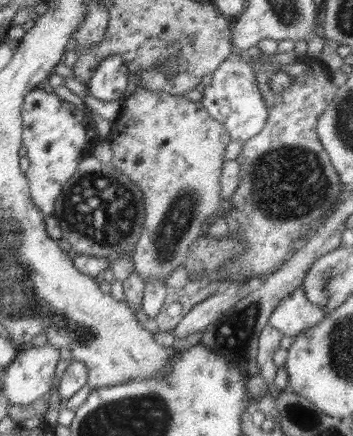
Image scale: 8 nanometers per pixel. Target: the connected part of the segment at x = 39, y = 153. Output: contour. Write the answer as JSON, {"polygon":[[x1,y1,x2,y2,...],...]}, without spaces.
{"polygon":[[38,88,26,95,21,120,25,157,29,160,29,168,25,173,32,202,45,215,52,215,62,186,73,176,80,161,92,155,99,141,98,131,88,116,74,104]]}

